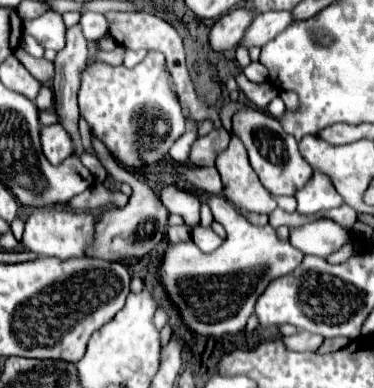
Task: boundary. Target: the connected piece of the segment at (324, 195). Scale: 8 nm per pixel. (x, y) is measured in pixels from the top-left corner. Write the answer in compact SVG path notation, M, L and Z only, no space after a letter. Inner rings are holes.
M314 170L312 180L308 180L308 184L300 192L296 192L296 200L298 200L296 212L304 216L312 216L322 210L332 210L344 204L342 196L336 192L332 182L318 170Z

